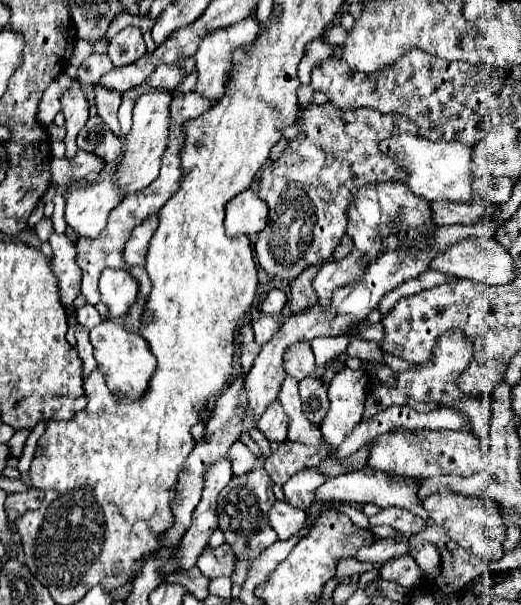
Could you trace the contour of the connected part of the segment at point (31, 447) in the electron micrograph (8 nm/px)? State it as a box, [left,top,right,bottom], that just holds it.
[18,422,46,474]

